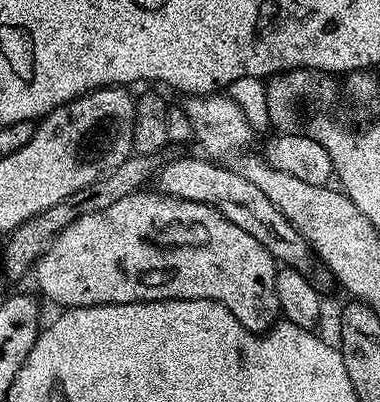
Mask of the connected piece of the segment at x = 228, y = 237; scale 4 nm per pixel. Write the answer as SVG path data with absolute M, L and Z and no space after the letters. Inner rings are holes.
M150 189L137 191L135 195L124 197L124 201L116 201L116 205L111 205L108 209L81 215L79 219L72 221L72 225L68 225L68 229L64 229L54 236L54 240L50 242L50 248L44 252L32 271L32 275L38 278L39 289L52 302L59 303L59 308L62 309L68 307L99 307L109 303L151 303L157 299L207 299L227 307L232 313L232 317L236 317L236 321L240 321L240 325L244 325L244 329L255 333L265 333L275 323L279 322L280 312L278 310L278 298L276 297L276 277L280 267L268 253L268 249L264 249L264 245L260 245L260 241L256 241L256 237L252 237L252 233L244 233L244 229L240 229L240 225L232 225L232 221L228 221L228 217L221 215L214 207L151 191Z

